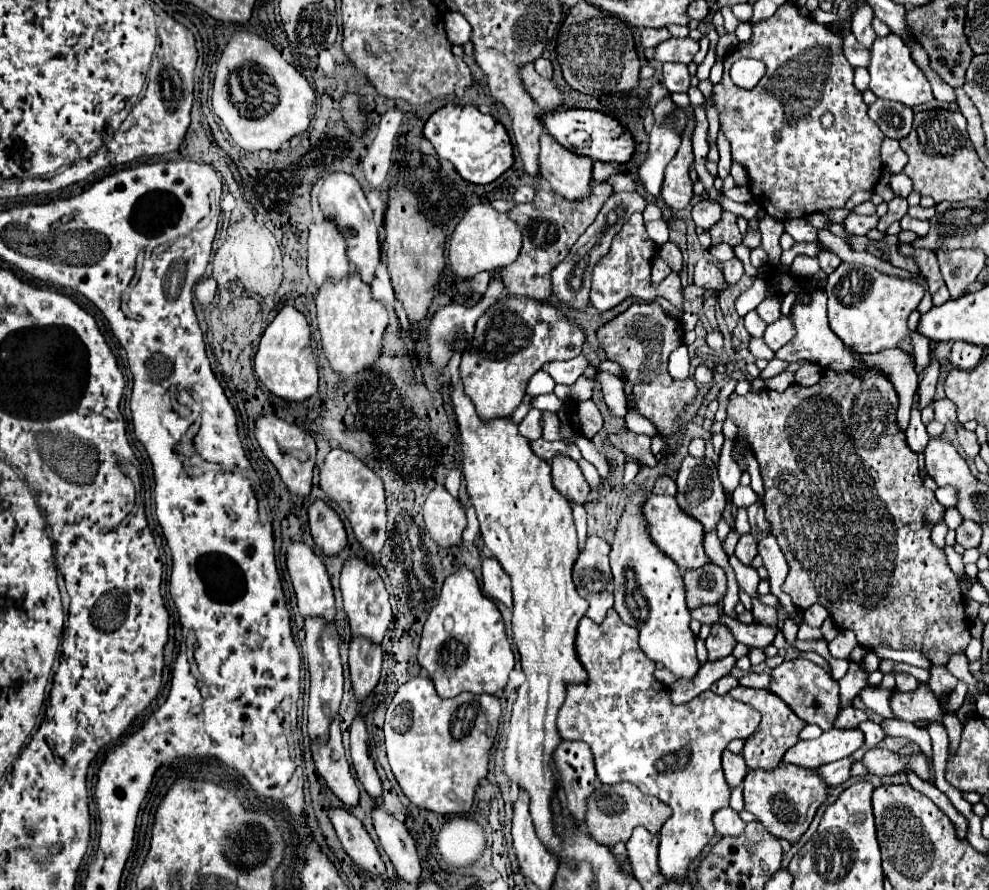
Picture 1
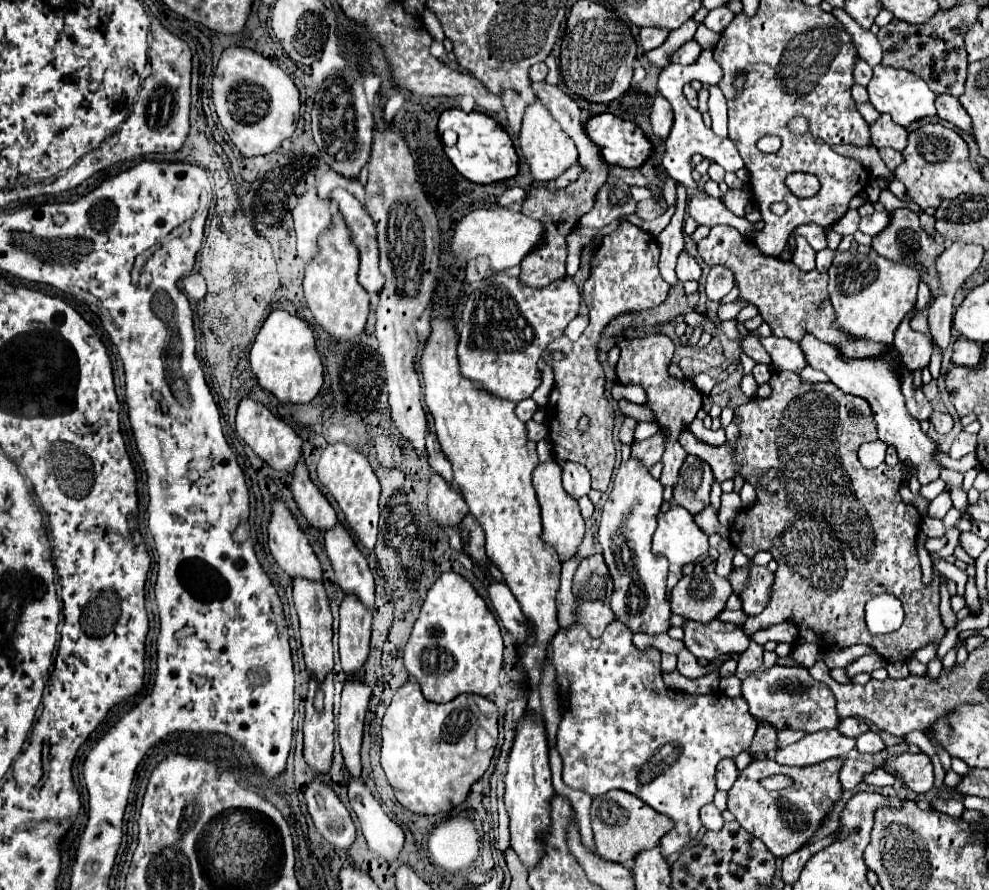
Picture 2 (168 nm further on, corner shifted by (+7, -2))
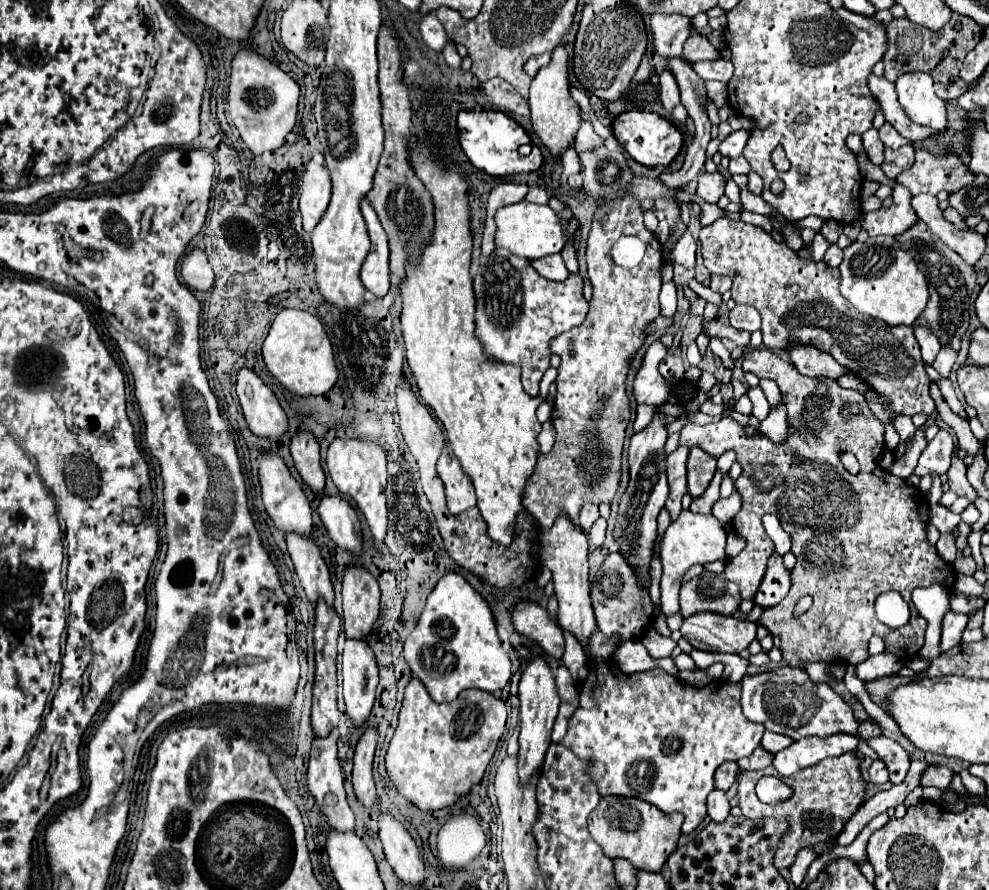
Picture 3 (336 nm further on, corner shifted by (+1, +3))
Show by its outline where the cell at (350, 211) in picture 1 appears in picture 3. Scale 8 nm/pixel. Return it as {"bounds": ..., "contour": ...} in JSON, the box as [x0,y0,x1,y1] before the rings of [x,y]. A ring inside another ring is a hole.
{"bounds":[360,198,390,296],"contour":[[[366,198],[360,200],[360,210],[362,216],[366,220],[368,226],[368,234],[372,240],[372,248],[362,264],[362,284],[366,286],[366,290],[370,290],[376,296],[386,296],[390,290],[390,278],[388,278],[388,240],[386,240],[386,232],[376,216],[376,212],[372,210],[372,206],[368,204]]]}

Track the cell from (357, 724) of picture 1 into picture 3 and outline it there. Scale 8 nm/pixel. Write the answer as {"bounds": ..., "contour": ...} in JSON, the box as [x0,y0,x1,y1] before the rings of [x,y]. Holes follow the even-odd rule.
{"bounds":[342,640,378,728],"contour":[[[348,640],[342,652],[342,678],[346,716],[356,728],[362,728],[374,706],[378,686],[378,666],[370,646]]]}

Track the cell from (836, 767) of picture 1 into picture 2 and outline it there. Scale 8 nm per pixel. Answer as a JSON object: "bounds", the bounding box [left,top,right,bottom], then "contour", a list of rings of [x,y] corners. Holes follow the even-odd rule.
{"bounds":[840,759,876,791],"contour":[[[846,759],[844,761],[844,767],[840,771],[840,783],[844,789],[852,791],[858,783],[864,781],[864,775],[872,773],[876,767],[866,763],[866,761],[852,761],[852,759]]]}

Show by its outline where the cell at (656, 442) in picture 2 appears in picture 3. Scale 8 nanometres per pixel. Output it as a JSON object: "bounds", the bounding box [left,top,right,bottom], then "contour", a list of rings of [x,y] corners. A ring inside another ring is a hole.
{"bounds":[680,350,954,668],"contour":[[[756,350],[756,352],[752,352],[752,354],[748,354],[746,358],[744,358],[744,362],[742,362],[742,368],[744,368],[745,372],[754,372],[756,376],[760,376],[760,378],[770,378],[770,380],[774,380],[776,384],[778,384],[778,388],[780,388],[780,392],[782,392],[782,398],[784,398],[784,402],[786,402],[786,408],[788,408],[788,418],[790,418],[790,434],[788,434],[788,438],[782,442],[782,444],[774,444],[768,436],[764,436],[764,434],[760,434],[760,432],[756,432],[754,436],[748,436],[746,434],[746,426],[742,426],[742,424],[738,424],[738,422],[734,422],[732,418],[728,418],[728,416],[724,416],[722,420],[717,423],[707,424],[707,425],[698,425],[698,424],[686,424],[682,430],[680,430],[680,446],[686,446],[686,448],[692,448],[692,446],[700,446],[704,452],[708,454],[712,454],[714,458],[720,458],[724,452],[728,452],[728,450],[734,450],[736,452],[736,462],[740,462],[742,464],[742,474],[740,474],[740,478],[736,480],[736,490],[742,494],[742,508],[740,508],[740,512],[734,516],[734,520],[732,520],[732,526],[734,526],[734,530],[746,540],[746,548],[736,556],[736,558],[730,558],[728,560],[728,564],[726,564],[726,578],[728,580],[732,580],[732,582],[736,582],[738,586],[740,586],[740,592],[742,592],[742,598],[746,598],[746,600],[752,600],[752,596],[756,594],[756,588],[760,586],[760,578],[764,576],[764,570],[766,570],[766,562],[768,562],[768,558],[774,554],[774,542],[768,538],[768,534],[764,532],[764,526],[762,526],[762,516],[768,512],[768,514],[774,514],[778,520],[780,520],[780,524],[782,524],[782,528],[788,532],[788,536],[792,538],[792,554],[796,556],[796,566],[794,566],[794,570],[792,570],[792,588],[790,588],[790,592],[788,592],[788,596],[784,598],[784,602],[780,602],[780,604],[776,604],[774,608],[764,608],[764,612],[762,612],[762,616],[758,618],[758,624],[762,624],[762,626],[766,626],[768,630],[770,630],[770,634],[774,634],[774,636],[780,636],[780,640],[782,640],[782,646],[780,646],[780,650],[782,650],[782,656],[784,656],[784,662],[788,664],[788,666],[792,666],[792,668],[804,668],[806,664],[812,664],[812,662],[828,662],[828,664],[844,664],[844,662],[850,662],[850,664],[860,664],[860,662],[864,662],[866,658],[869,658],[868,653],[868,643],[872,636],[880,636],[882,640],[884,640],[884,644],[886,644],[886,652],[890,652],[890,654],[894,654],[898,660],[902,660],[902,662],[908,662],[910,658],[914,658],[916,654],[918,654],[918,650],[922,648],[922,644],[924,644],[924,632],[926,632],[926,626],[928,626],[928,622],[924,620],[918,612],[916,612],[916,608],[914,608],[914,604],[912,604],[912,600],[910,600],[910,594],[912,594],[912,590],[916,588],[916,586],[930,586],[932,582],[946,582],[946,584],[950,584],[950,582],[954,582],[954,570],[952,570],[952,566],[950,564],[946,564],[942,558],[940,558],[940,554],[936,552],[936,548],[934,546],[930,546],[928,544],[928,540],[926,540],[926,524],[928,524],[928,500],[926,500],[926,496],[920,492],[920,490],[916,490],[916,488],[910,488],[910,486],[906,486],[906,482],[902,480],[902,478],[898,478],[898,476],[892,476],[890,472],[886,472],[886,470],[882,470],[878,464],[876,464],[876,452],[880,452],[882,450],[882,446],[884,446],[884,428],[880,428],[880,422],[872,416],[872,412],[870,412],[870,408],[868,408],[868,402],[866,402],[866,398],[860,394],[860,392],[856,392],[856,390],[844,390],[844,388],[840,388],[834,380],[828,380],[828,378],[810,378],[810,376],[800,376],[800,372],[796,372],[796,368],[792,368],[792,364],[790,362],[786,362],[786,360],[782,360],[782,358],[778,358],[774,352],[770,352],[770,350]],[[842,452],[852,452],[856,458],[858,458],[858,462],[860,462],[860,472],[858,474],[850,474],[844,466],[842,466],[842,462],[840,462],[840,454]],[[874,590],[896,590],[896,592],[900,592],[902,594],[902,598],[908,602],[908,604],[912,604],[912,616],[910,616],[910,622],[906,624],[906,626],[902,626],[902,628],[898,628],[898,630],[892,630],[892,628],[888,628],[888,626],[884,626],[884,624],[880,624],[878,620],[876,620],[876,616],[874,616]],[[804,596],[812,596],[812,606],[810,606],[810,610],[806,610],[804,614],[800,614],[798,618],[794,618],[794,606],[798,604],[798,600],[800,598],[804,598]]]}

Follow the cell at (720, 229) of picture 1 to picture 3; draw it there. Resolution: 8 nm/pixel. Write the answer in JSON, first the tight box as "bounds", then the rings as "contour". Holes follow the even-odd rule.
{"bounds":[700,218,936,416],"contour":[[[718,218],[710,226],[704,226],[700,230],[700,244],[702,244],[702,256],[704,256],[704,266],[712,274],[726,274],[732,278],[732,300],[736,304],[750,304],[754,306],[760,316],[762,316],[762,334],[764,334],[764,344],[768,348],[780,350],[784,344],[792,342],[794,338],[802,344],[812,344],[838,360],[838,364],[854,370],[860,374],[868,384],[872,384],[876,390],[884,392],[892,400],[892,408],[896,412],[914,416],[914,414],[932,414],[936,410],[936,404],[928,392],[930,378],[924,370],[922,356],[920,356],[920,346],[914,338],[912,326],[888,326],[880,320],[872,320],[870,316],[864,316],[840,296],[840,270],[830,268],[824,262],[812,262],[798,258],[794,250],[790,250],[784,242],[776,242],[768,232],[764,232],[758,226],[746,224],[742,220],[732,220],[732,218]]]}

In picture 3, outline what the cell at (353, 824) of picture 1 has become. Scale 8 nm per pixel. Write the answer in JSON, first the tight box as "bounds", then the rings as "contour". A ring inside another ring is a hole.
{"bounds":[308,730,354,832],"contour":[[[332,730],[326,738],[314,740],[312,752],[310,752],[310,762],[308,762],[308,792],[314,796],[318,808],[326,816],[330,828],[338,832],[350,832],[354,830],[354,812],[350,810],[346,802],[346,792],[344,792],[344,778],[342,778],[342,768],[336,758],[336,742],[338,742],[338,730]]]}

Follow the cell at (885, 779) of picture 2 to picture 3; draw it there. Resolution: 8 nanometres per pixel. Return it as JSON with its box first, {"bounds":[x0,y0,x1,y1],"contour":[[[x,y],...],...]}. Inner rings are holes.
{"bounds":[866,736,910,784],"contour":[[[888,736],[868,738],[866,744],[886,762],[890,782],[892,782],[892,784],[900,784],[906,777],[908,768],[910,768],[908,752],[906,752],[896,740],[892,740],[892,738],[888,738]]]}

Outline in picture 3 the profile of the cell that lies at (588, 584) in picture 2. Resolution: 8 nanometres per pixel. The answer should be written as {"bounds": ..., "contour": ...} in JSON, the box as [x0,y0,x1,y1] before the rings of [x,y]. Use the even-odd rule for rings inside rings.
{"bounds":[590,552,654,640],"contour":[[[610,552],[602,562],[600,572],[598,576],[594,576],[594,582],[590,586],[590,596],[592,596],[598,630],[604,636],[618,634],[622,640],[634,640],[640,638],[646,624],[652,622],[654,604],[648,592],[640,592],[640,588],[636,588],[636,576],[632,576],[632,570],[618,552]]]}

